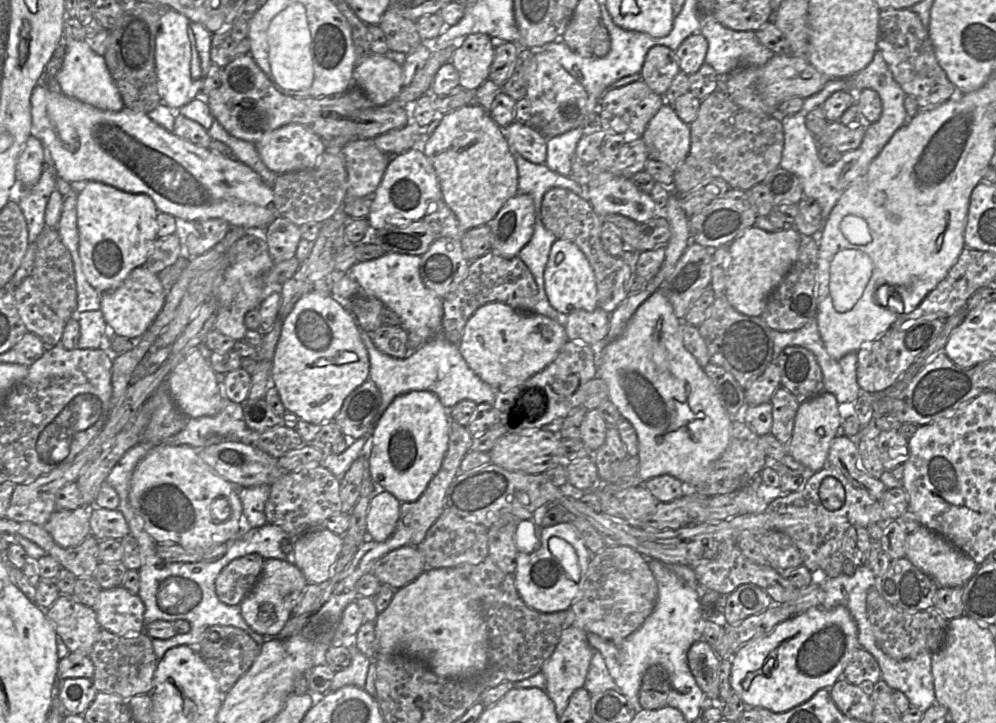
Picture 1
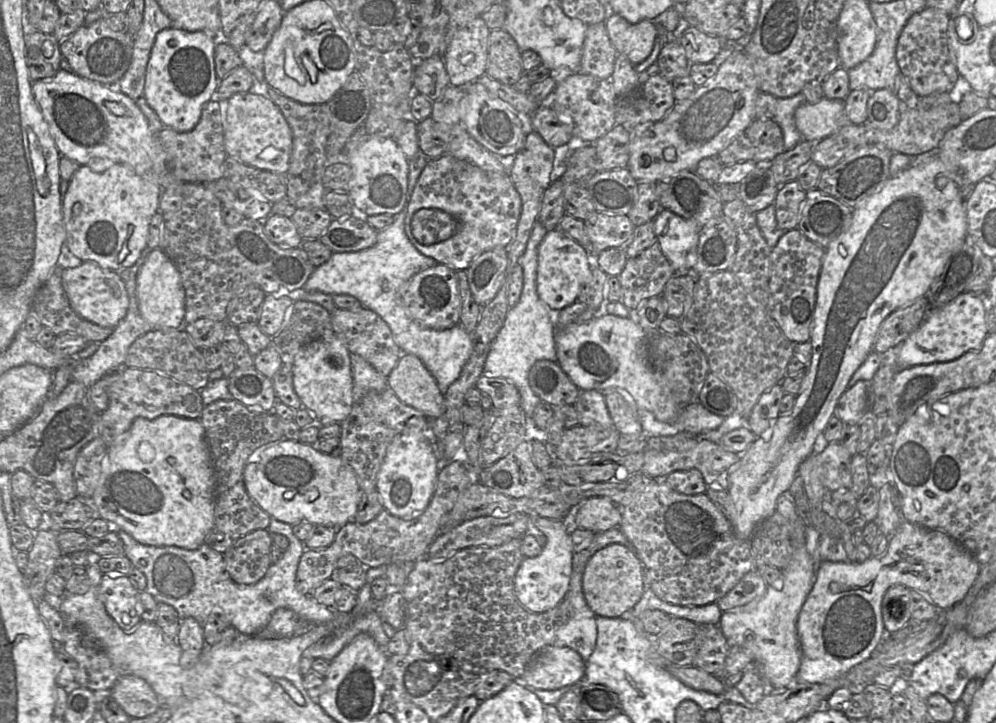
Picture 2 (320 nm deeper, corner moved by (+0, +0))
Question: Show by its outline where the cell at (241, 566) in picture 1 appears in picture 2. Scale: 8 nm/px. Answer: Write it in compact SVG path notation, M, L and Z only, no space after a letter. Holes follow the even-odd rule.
M257 529L239 538L223 554L231 579L239 585L253 585L261 580L270 565L271 534Z

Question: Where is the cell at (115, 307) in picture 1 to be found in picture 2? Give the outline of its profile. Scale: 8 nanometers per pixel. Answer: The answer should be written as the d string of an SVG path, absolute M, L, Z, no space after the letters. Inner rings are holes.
M93 262L62 270L62 284L72 309L83 319L100 327L115 328L125 317L129 298L125 283L113 270L103 269Z

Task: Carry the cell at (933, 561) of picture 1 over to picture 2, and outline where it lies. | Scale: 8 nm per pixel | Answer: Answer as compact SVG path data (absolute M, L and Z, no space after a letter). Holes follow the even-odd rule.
M902 521L895 533L888 539L888 546L885 553L880 557L870 557L864 562L830 562L820 561L816 568L816 579L811 591L809 592L797 618L797 635L801 649L801 660L799 670L795 676L794 683L797 684L821 684L839 678L845 675L852 667L861 663L870 657L877 645L885 637L885 629L882 620L881 603L883 596L888 588L894 585L903 585L908 589L913 589L924 596L936 607L948 609L960 602L974 583L980 569L980 564L976 559L960 546L956 541L950 538L946 533L940 530L930 530L907 521Z

